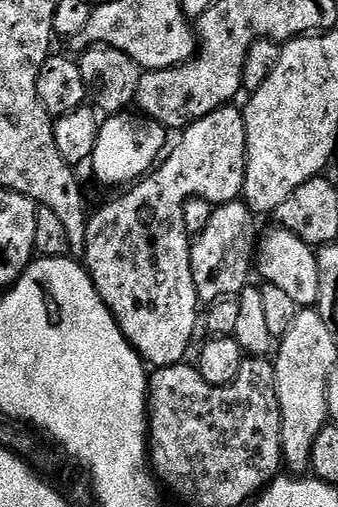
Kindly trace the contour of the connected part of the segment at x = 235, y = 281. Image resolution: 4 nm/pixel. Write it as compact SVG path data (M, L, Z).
M235 201L232 203L223 203L221 205L215 206L214 212L212 213L212 218L209 219L208 225L204 225L204 229L198 235L193 236L192 242L190 244L190 261L192 265L192 281L196 285L196 293L198 294L199 300L203 304L209 305L217 301L218 299L228 299L231 297L237 297L242 294L242 291L251 282L250 271L252 275L252 268L255 266L255 248L256 244L260 238L260 230L256 224L256 216L253 211L246 208L245 202Z

